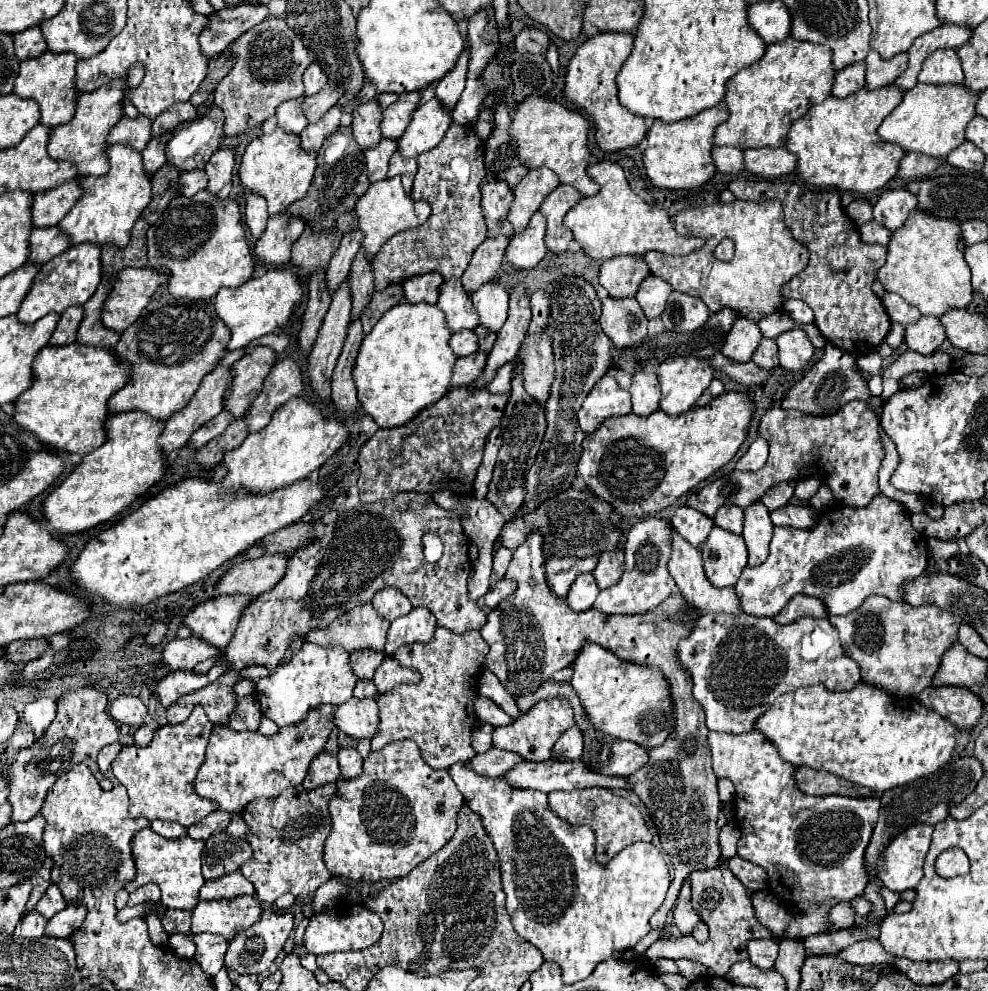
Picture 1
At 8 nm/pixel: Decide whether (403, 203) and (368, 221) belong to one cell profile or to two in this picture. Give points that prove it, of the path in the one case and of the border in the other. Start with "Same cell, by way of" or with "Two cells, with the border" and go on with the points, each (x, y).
Same cell, by way of (385, 211)

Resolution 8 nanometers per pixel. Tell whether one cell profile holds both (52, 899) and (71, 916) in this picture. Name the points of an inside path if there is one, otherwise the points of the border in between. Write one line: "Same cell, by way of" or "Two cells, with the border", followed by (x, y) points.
Two cells, with the border (48, 919), (53, 918), (55, 914), (58, 914), (59, 912), (61, 912), (61, 910), (64, 910), (68, 906), (68, 903)

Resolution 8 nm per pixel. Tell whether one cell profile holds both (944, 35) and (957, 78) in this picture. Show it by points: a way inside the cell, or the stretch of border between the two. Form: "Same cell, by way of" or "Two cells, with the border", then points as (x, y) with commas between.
Two cells, with the border (918, 83), (919, 72), (922, 70), (923, 62), (929, 54), (943, 48), (954, 48), (957, 51)

